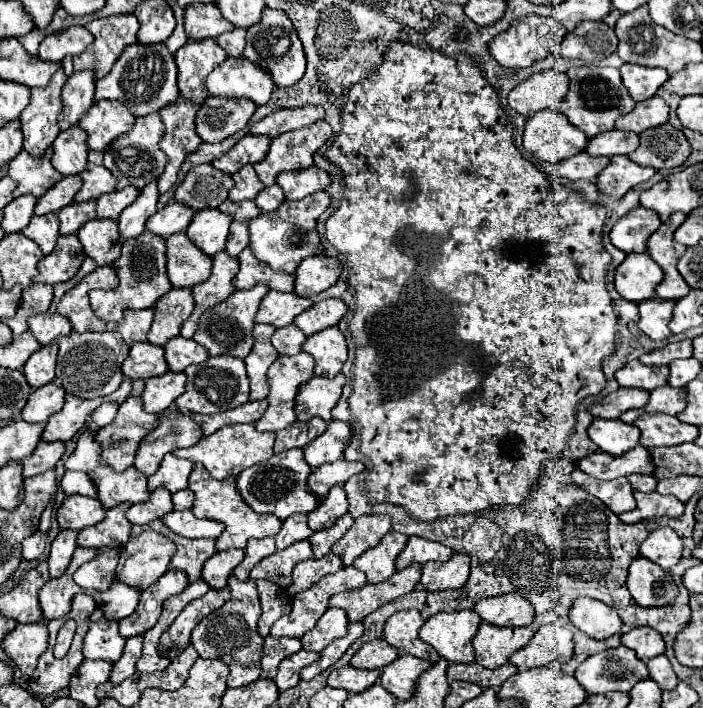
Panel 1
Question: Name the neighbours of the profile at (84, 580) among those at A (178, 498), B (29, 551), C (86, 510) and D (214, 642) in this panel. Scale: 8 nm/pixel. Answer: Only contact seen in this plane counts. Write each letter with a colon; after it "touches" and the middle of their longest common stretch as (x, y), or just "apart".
A: apart
B: apart
C: apart
D: apart

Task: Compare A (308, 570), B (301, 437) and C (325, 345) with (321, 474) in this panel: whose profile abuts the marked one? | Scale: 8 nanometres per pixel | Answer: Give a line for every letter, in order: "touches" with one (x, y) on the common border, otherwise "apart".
A: apart
B: apart
C: apart

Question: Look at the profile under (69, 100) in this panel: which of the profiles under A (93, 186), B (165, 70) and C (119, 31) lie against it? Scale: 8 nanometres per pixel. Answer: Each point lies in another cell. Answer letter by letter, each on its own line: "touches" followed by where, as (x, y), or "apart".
A: apart
B: touches (94, 89)
C: touches (85, 70)

